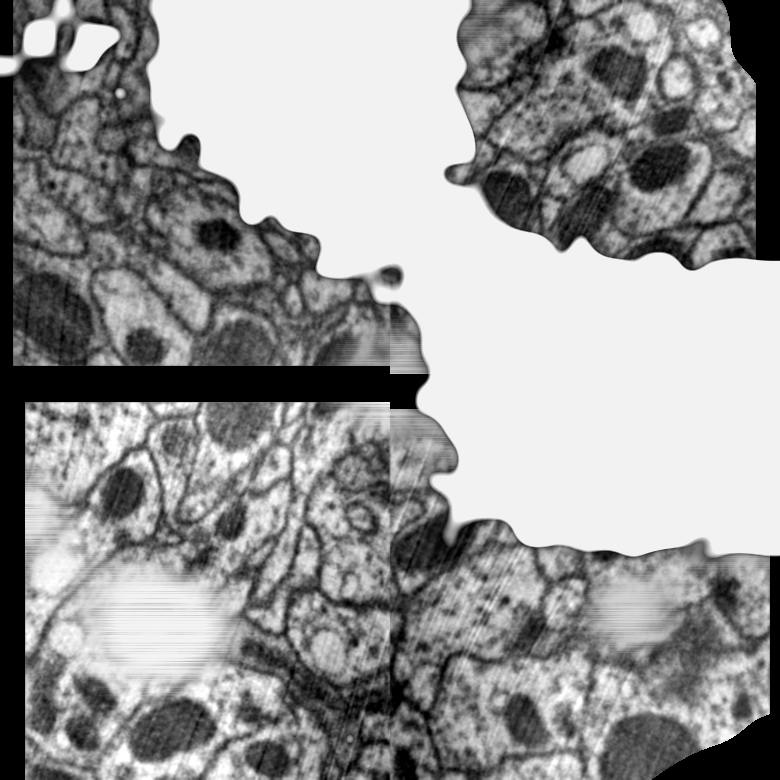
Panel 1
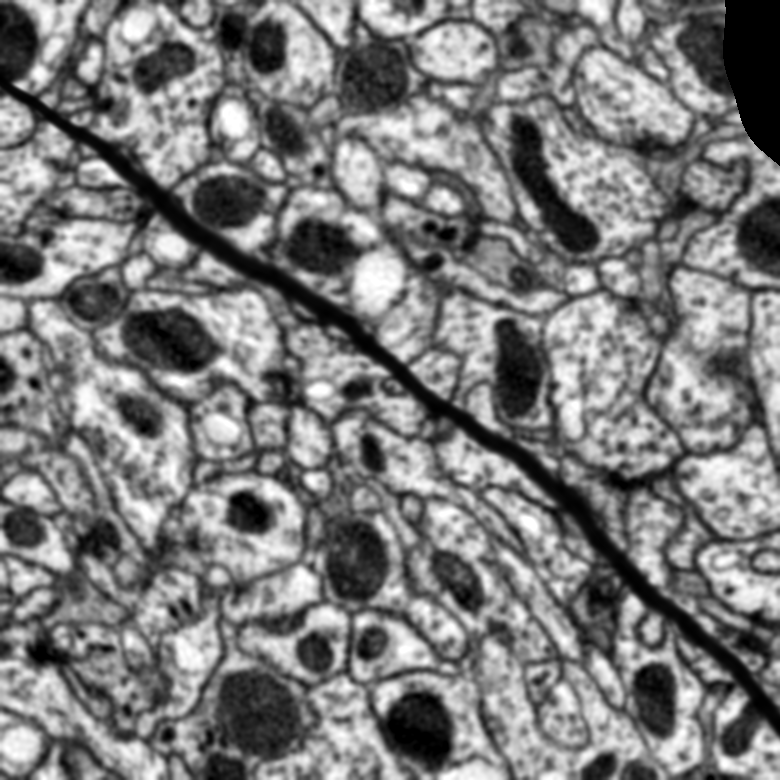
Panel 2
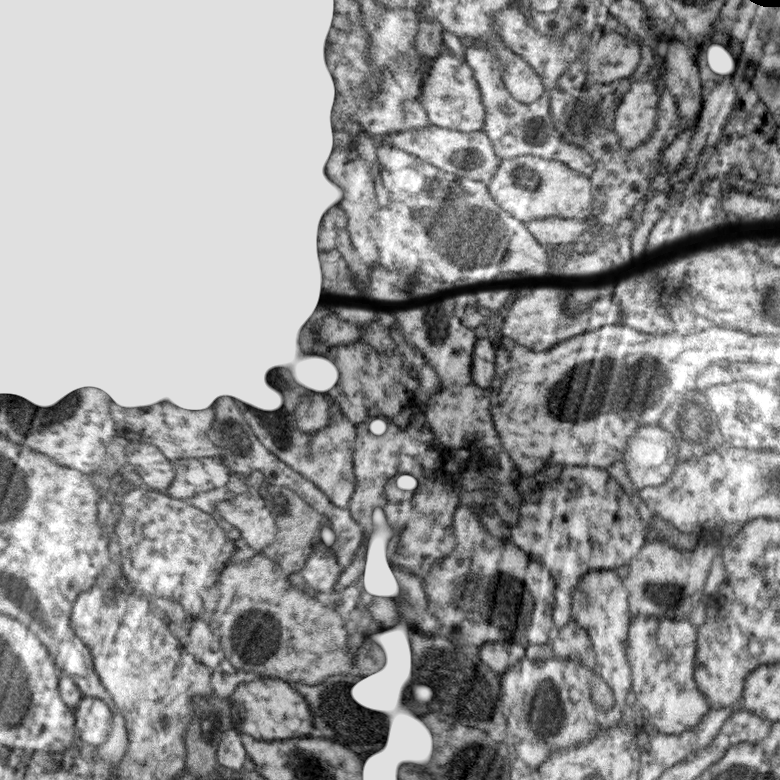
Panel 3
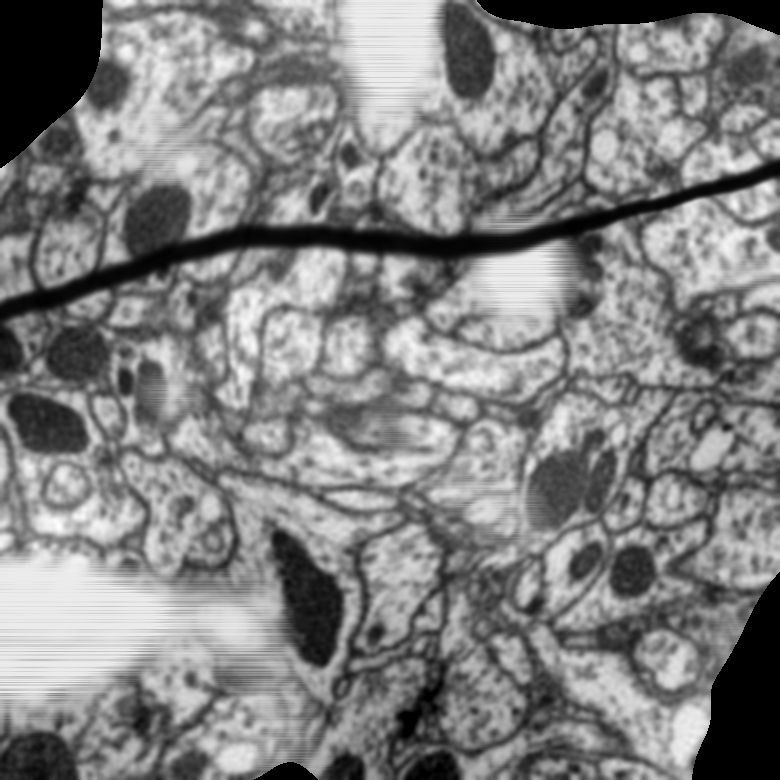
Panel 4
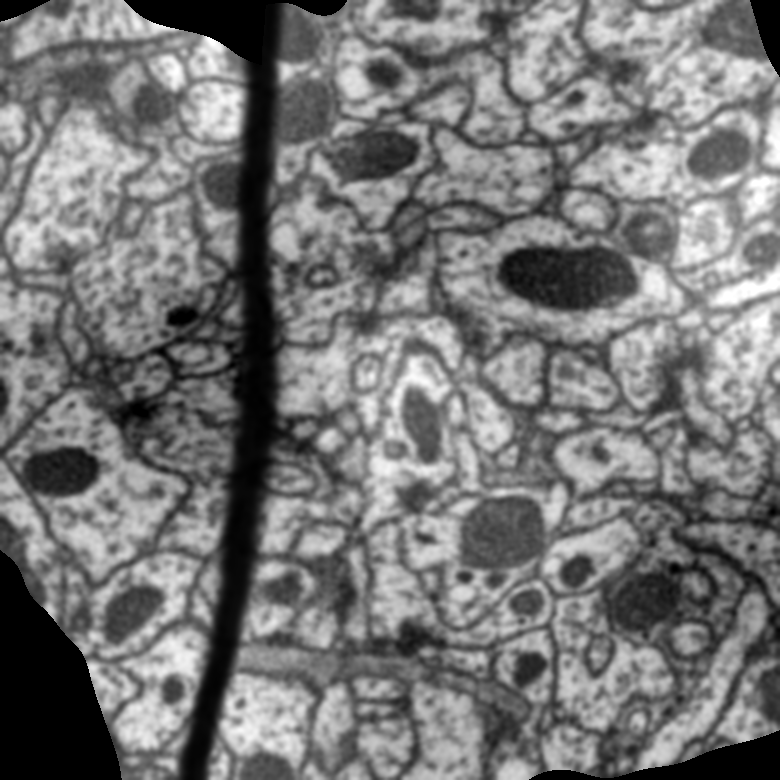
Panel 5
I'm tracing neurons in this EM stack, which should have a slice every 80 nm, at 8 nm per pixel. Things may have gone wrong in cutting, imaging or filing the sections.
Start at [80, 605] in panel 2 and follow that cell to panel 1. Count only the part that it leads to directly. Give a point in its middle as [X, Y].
[41, 127]

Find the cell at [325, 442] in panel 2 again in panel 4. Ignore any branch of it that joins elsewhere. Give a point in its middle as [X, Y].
[487, 510]

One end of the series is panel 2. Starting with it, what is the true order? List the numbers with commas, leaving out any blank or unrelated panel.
2, 1, 5, 3, 4

